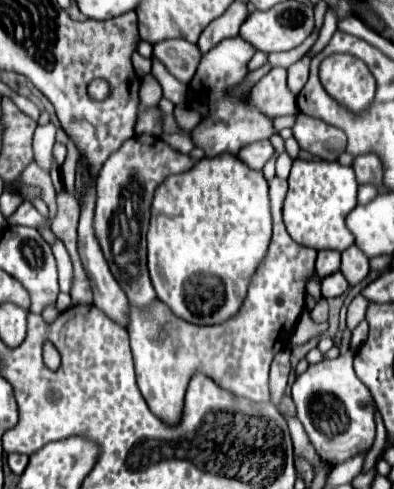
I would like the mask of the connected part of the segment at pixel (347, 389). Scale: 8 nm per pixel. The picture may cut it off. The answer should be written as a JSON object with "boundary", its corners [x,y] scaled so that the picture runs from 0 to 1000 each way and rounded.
{"boundary":[[[878,720],[848,736],[817,736],[792,744],[772,765],[741,785],[741,818],[756,838],[756,859],[772,867],[772,879],[802,916],[812,937],[827,937],[848,949],[904,933],[909,920],[944,912],[954,892],[949,847],[929,843],[924,830],[954,830],[939,798],[914,781],[898,753],[898,724]]]}

